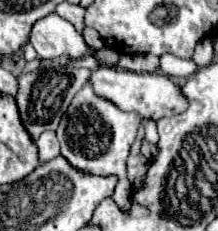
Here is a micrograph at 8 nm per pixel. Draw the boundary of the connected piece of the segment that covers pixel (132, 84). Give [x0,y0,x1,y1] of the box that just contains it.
[88,67,188,119]

